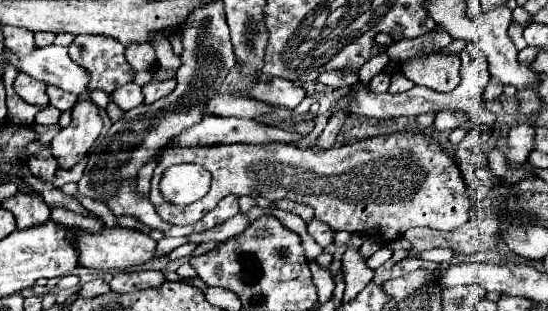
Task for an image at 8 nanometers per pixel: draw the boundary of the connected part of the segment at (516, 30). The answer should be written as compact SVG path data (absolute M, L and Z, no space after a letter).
M513 22L513 24L509 26L509 30L507 30L507 34L509 34L509 38L513 40L513 44L515 44L517 50L523 50L523 48L527 46L527 42L523 40L523 28L525 28L525 26Z

